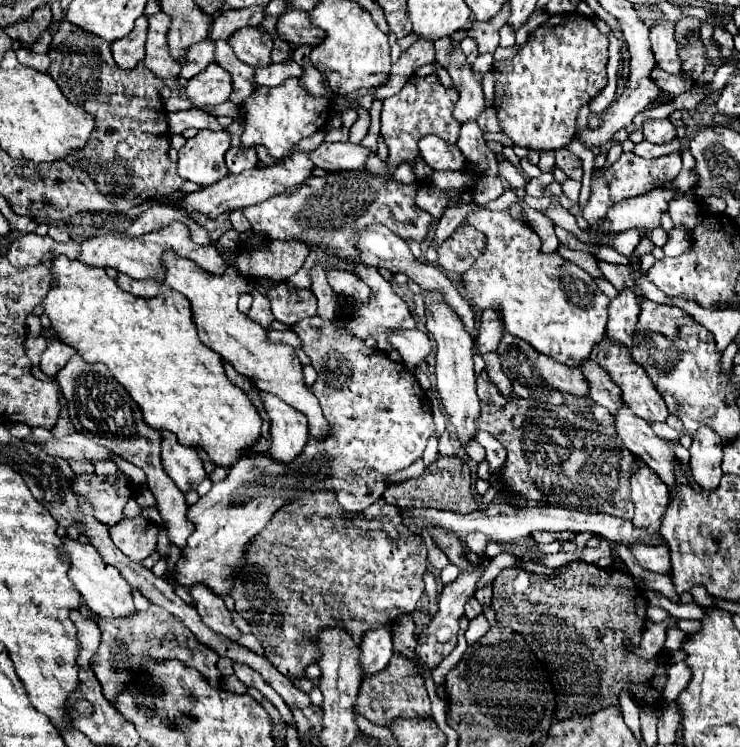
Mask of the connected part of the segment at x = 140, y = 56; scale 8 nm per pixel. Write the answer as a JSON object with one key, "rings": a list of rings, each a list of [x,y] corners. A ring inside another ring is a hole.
{"rings":[[[140,16],[136,20],[134,30],[126,38],[112,42],[110,48],[112,48],[112,56],[114,56],[114,62],[118,68],[134,70],[138,66],[138,62],[144,60],[144,56],[146,56],[146,30],[148,30],[148,18]]]}

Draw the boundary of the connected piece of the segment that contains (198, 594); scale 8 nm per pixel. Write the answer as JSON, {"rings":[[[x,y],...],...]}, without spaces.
{"rings":[[[192,586],[190,596],[196,602],[196,610],[202,616],[202,622],[206,626],[210,626],[212,630],[228,636],[232,642],[238,642],[242,632],[232,624],[232,616],[228,612],[228,608],[224,606],[224,600],[218,598],[216,594],[212,594],[206,586]]]}

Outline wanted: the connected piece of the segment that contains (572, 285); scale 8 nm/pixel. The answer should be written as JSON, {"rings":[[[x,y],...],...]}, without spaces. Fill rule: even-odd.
{"rings":[[[478,210],[464,224],[474,226],[488,238],[484,254],[464,274],[464,296],[478,310],[500,310],[506,332],[526,340],[536,352],[570,368],[590,360],[592,348],[604,338],[610,302],[598,290],[594,278],[556,252],[542,254],[538,234],[506,212]]]}

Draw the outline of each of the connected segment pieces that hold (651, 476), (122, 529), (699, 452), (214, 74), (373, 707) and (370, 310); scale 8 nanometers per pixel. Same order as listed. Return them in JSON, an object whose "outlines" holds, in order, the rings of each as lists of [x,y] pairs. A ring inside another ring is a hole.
{"outlines":[[[[638,468],[630,484],[632,502],[636,506],[632,524],[636,528],[648,530],[648,534],[660,534],[660,518],[664,516],[670,500],[668,486],[664,486],[664,482],[650,468]]],[[[138,516],[134,520],[124,518],[118,524],[110,526],[110,536],[118,550],[136,562],[142,562],[156,550],[158,534],[160,528],[144,516]]],[[[700,428],[692,440],[690,468],[692,468],[694,480],[704,490],[716,490],[720,484],[722,448],[724,448],[722,438],[710,428]]],[[[210,64],[186,86],[186,98],[198,110],[206,110],[206,106],[218,106],[226,102],[230,92],[232,92],[232,76],[218,64]]],[[[402,658],[402,660],[404,662],[390,662],[386,666],[386,670],[364,680],[360,686],[354,710],[358,714],[366,716],[372,724],[388,726],[388,722],[392,718],[426,718],[426,716],[432,716],[430,698],[428,698],[428,692],[424,688],[424,680],[416,672],[416,664],[406,662],[406,658]]],[[[356,266],[354,272],[356,272],[358,278],[362,278],[372,288],[372,294],[370,294],[370,300],[366,304],[362,304],[360,310],[344,324],[344,330],[348,330],[348,334],[352,334],[352,338],[360,338],[360,340],[366,340],[368,336],[372,336],[376,340],[376,344],[378,344],[378,350],[392,350],[390,344],[388,344],[388,332],[394,330],[394,328],[414,328],[416,320],[412,318],[406,302],[400,300],[394,294],[390,282],[386,282],[384,278],[380,278],[380,274],[378,274],[376,268]]]]}

